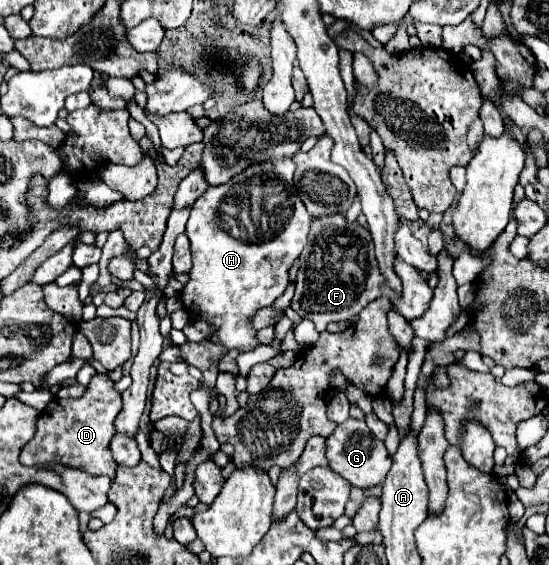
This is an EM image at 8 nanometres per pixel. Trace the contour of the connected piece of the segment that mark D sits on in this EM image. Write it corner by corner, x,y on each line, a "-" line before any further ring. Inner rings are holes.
95,374
81,398
53,398
41,412
37,432
29,444
21,450
21,464
43,466
51,460
65,466
85,470
93,476
115,476
117,462
111,458
109,442
115,434
115,418
121,412
121,392
113,388
113,380
105,374

